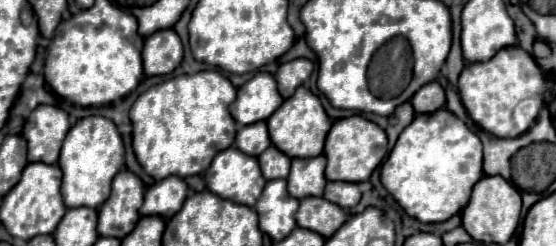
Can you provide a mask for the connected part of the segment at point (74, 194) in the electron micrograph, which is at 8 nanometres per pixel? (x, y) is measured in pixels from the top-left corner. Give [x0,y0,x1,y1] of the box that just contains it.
[58,116,124,208]

